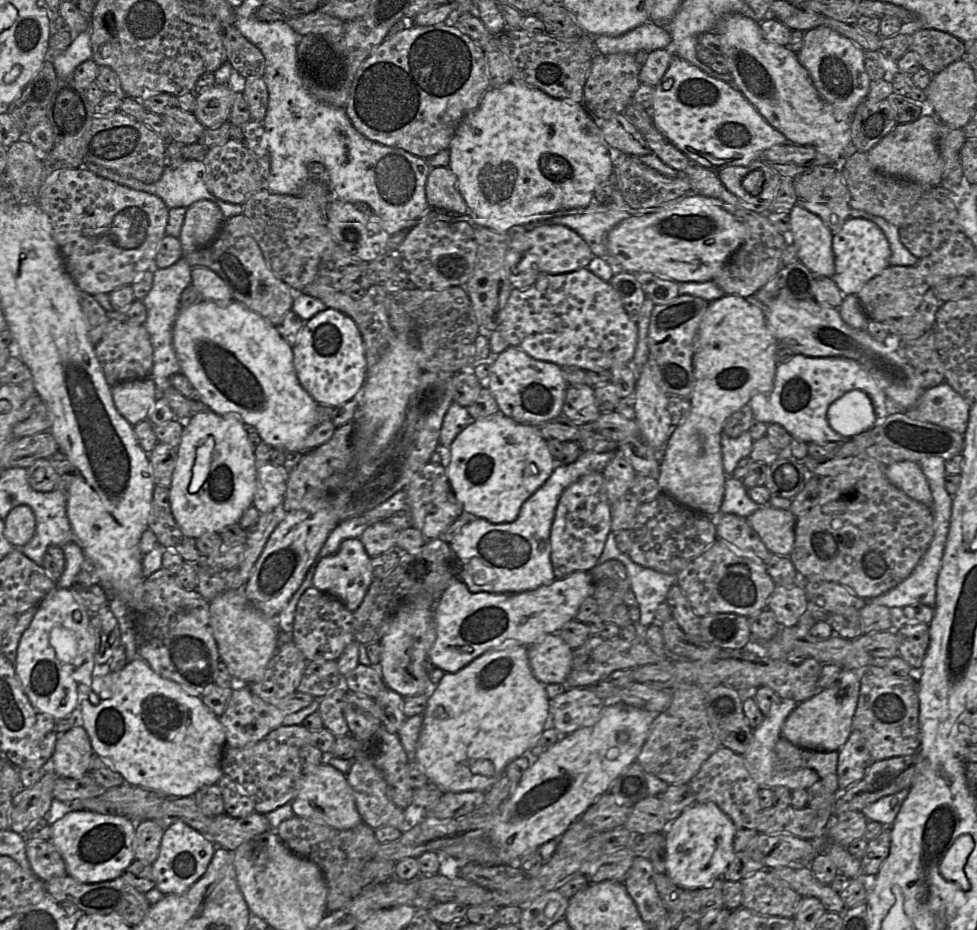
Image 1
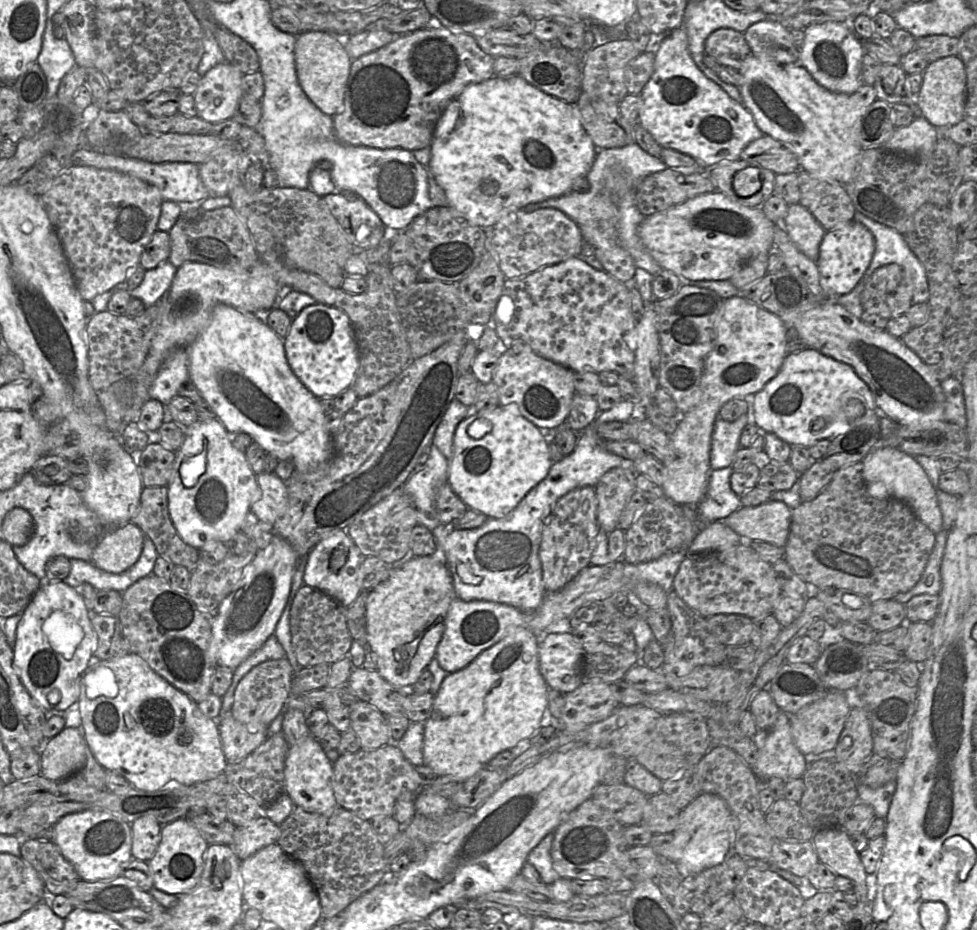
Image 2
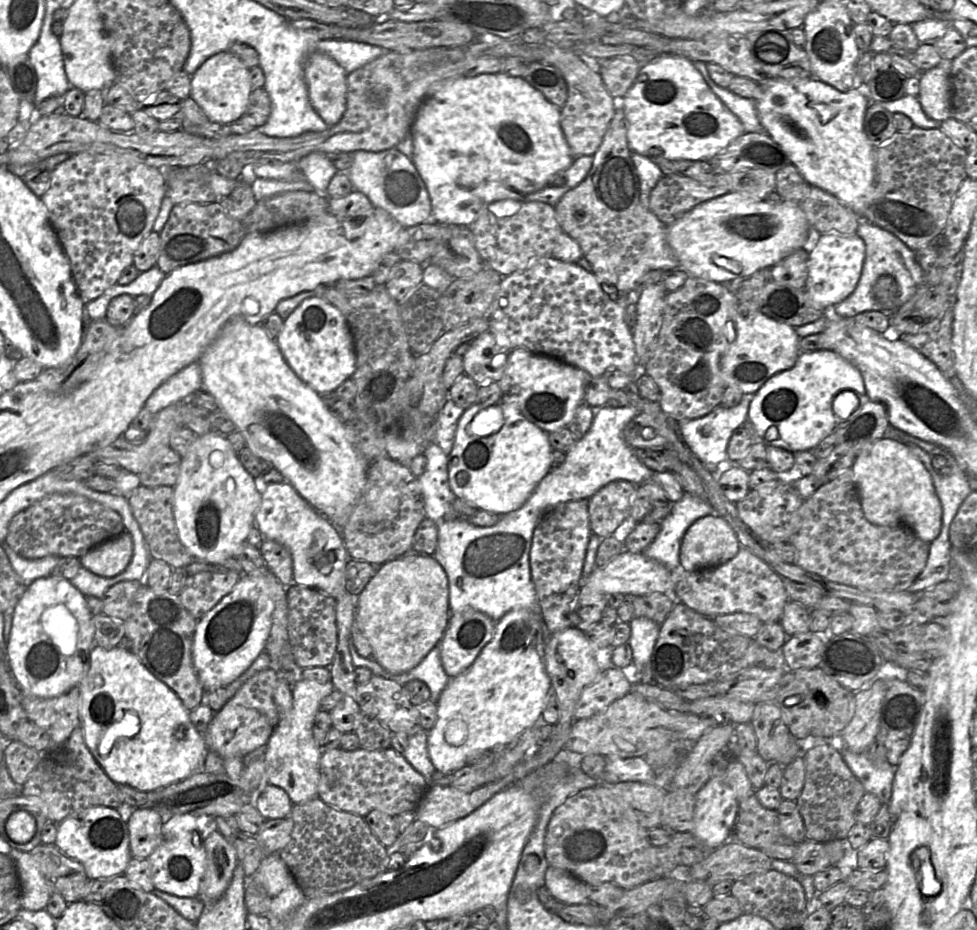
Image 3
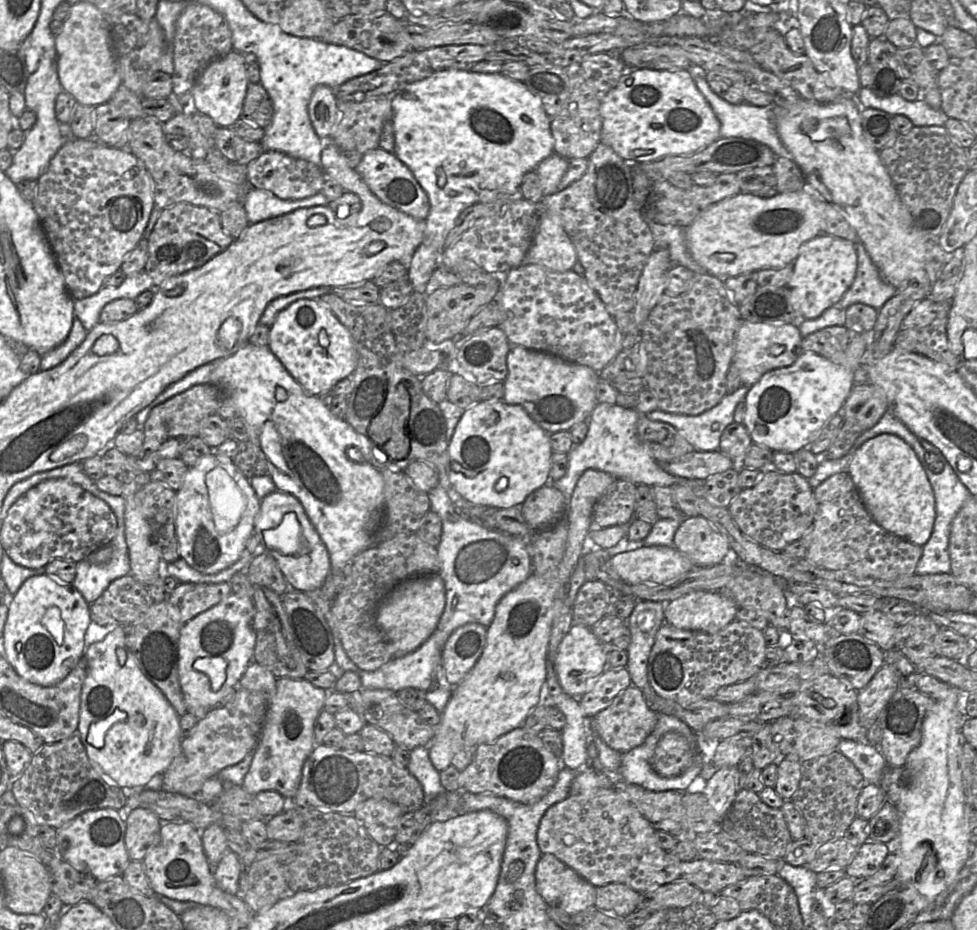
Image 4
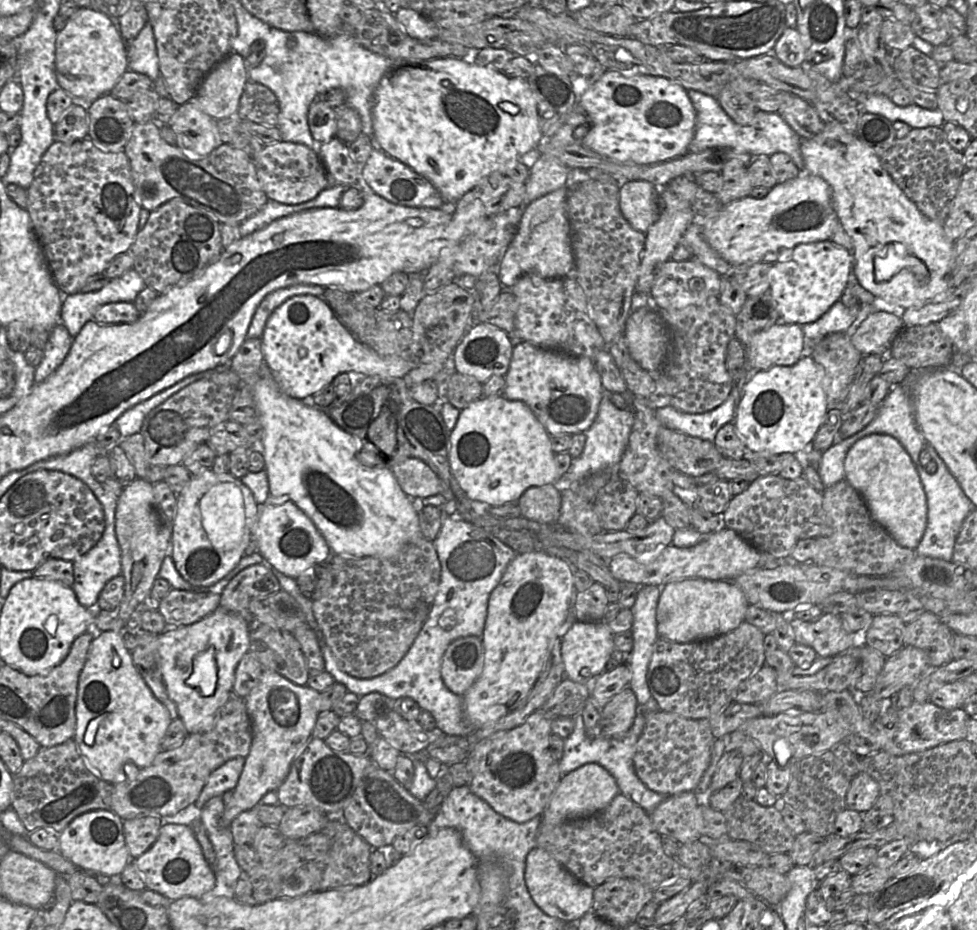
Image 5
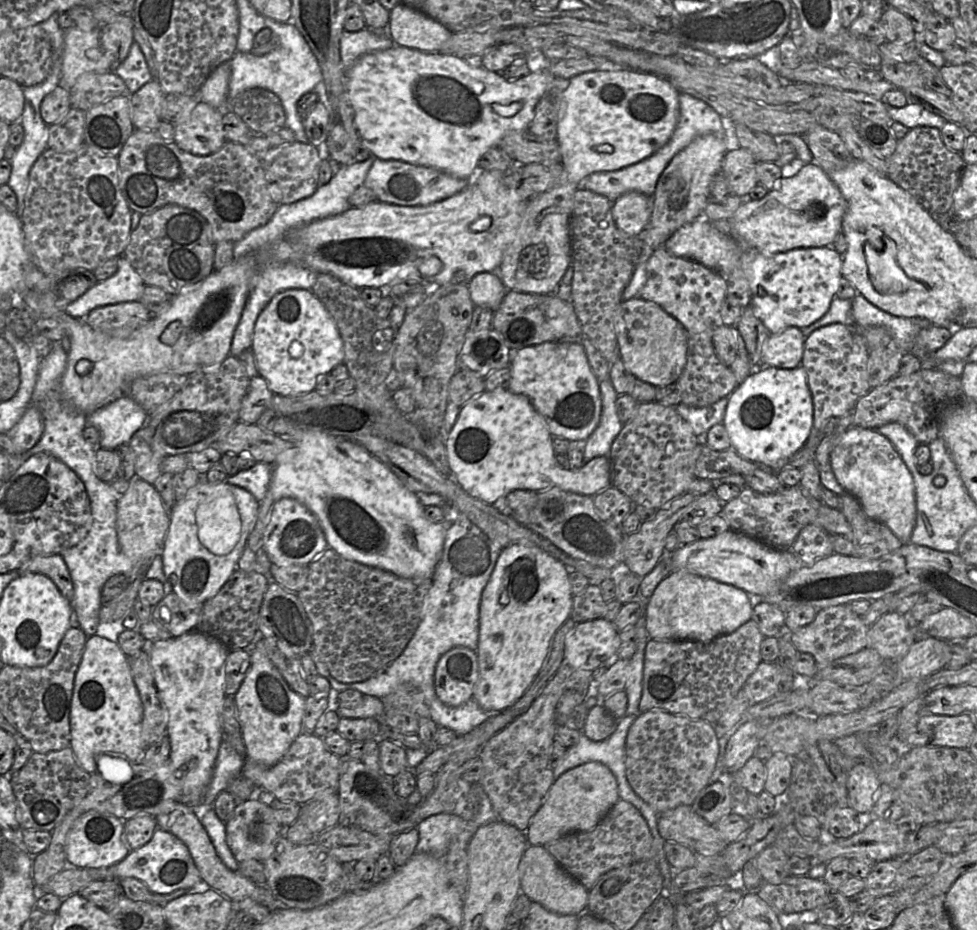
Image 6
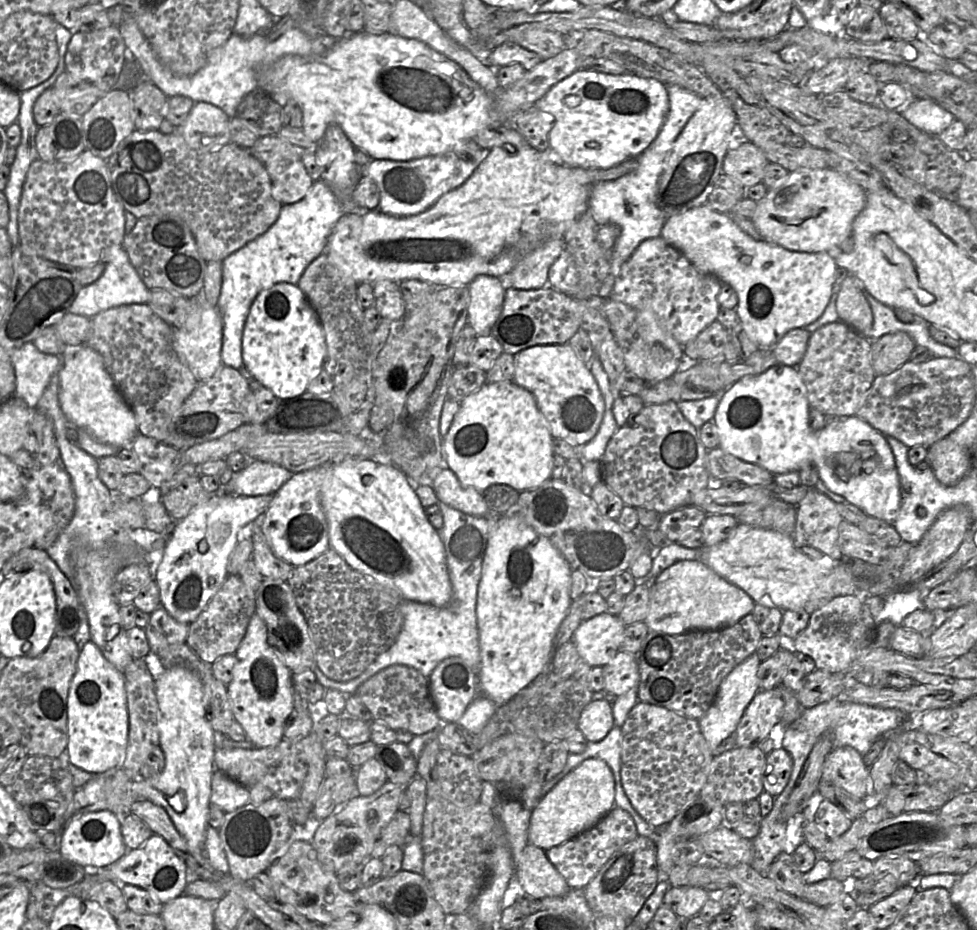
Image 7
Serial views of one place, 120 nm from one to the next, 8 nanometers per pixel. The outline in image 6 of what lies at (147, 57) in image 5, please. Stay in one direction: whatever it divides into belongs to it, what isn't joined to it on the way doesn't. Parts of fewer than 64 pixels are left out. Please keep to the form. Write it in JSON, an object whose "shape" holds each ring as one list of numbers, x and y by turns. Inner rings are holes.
{"shape":[[133,42,127,57,115,69,115,74,121,77,133,94,152,79,145,56,137,42]]}

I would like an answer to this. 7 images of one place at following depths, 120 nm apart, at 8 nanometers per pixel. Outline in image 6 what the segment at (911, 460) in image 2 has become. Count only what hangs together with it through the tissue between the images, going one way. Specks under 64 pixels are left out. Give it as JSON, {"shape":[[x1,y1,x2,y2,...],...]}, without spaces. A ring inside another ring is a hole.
{"shape":[[850,427,830,453,830,464,839,484,859,501,864,513,886,525,902,543,908,543,917,517,915,485,890,440,874,429]]}

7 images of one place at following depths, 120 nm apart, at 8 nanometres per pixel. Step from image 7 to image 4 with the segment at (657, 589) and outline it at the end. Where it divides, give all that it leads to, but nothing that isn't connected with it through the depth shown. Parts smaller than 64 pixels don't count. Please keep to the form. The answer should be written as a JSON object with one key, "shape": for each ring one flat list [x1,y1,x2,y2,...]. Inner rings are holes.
{"shape":[[695,591,663,607,665,622,689,631,713,634,736,618,736,603,721,592]]}

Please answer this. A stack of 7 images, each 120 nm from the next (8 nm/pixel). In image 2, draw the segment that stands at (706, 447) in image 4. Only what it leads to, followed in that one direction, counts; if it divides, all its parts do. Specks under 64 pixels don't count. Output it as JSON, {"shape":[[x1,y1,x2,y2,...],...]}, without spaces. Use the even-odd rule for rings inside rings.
{"shape":[[755,394,746,395,744,400,748,403,747,414,731,422,720,417,715,421,710,451,712,469,731,466,735,454,740,448,739,439,743,428,747,424,756,424,754,419]]}

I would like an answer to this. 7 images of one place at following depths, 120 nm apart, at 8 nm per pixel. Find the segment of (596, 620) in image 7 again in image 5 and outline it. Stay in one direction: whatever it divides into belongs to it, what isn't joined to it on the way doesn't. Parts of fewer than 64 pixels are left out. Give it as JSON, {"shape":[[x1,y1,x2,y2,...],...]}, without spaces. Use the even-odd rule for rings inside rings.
{"shape":[[574,622,561,640,566,677,586,684,599,675,615,650,614,635,604,622]]}

